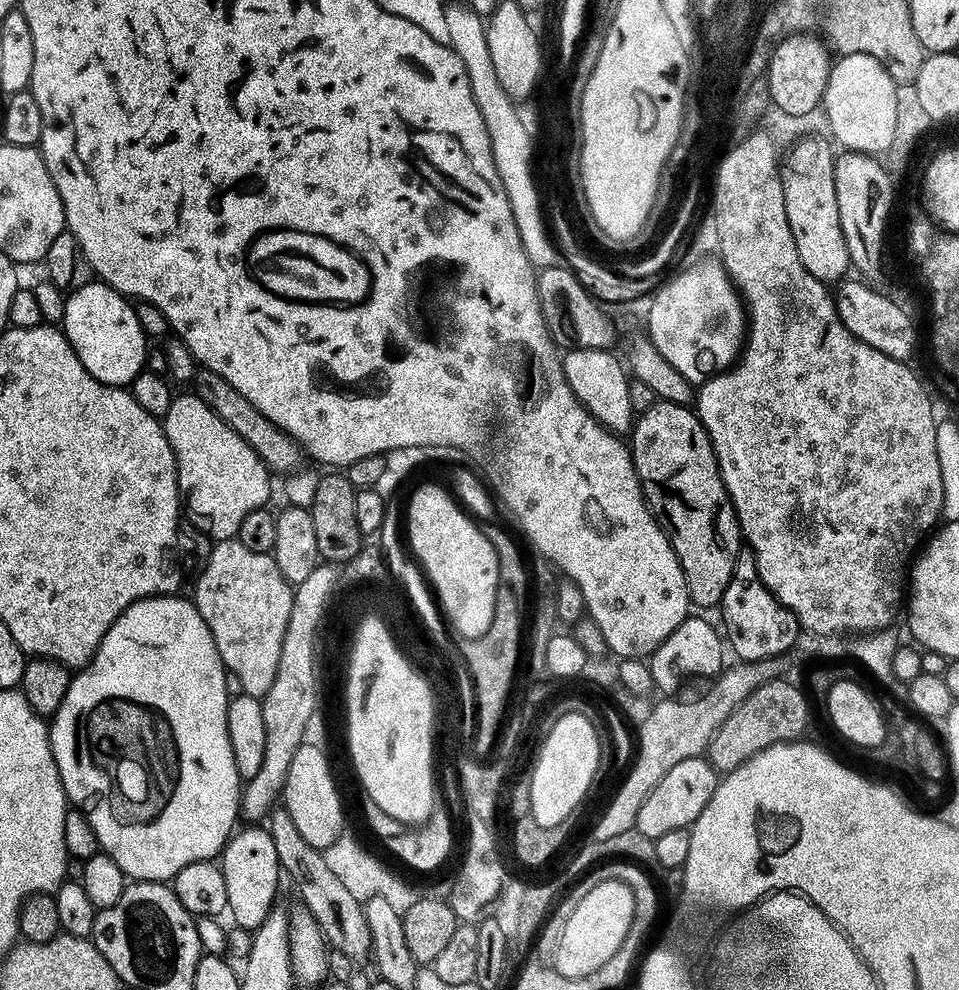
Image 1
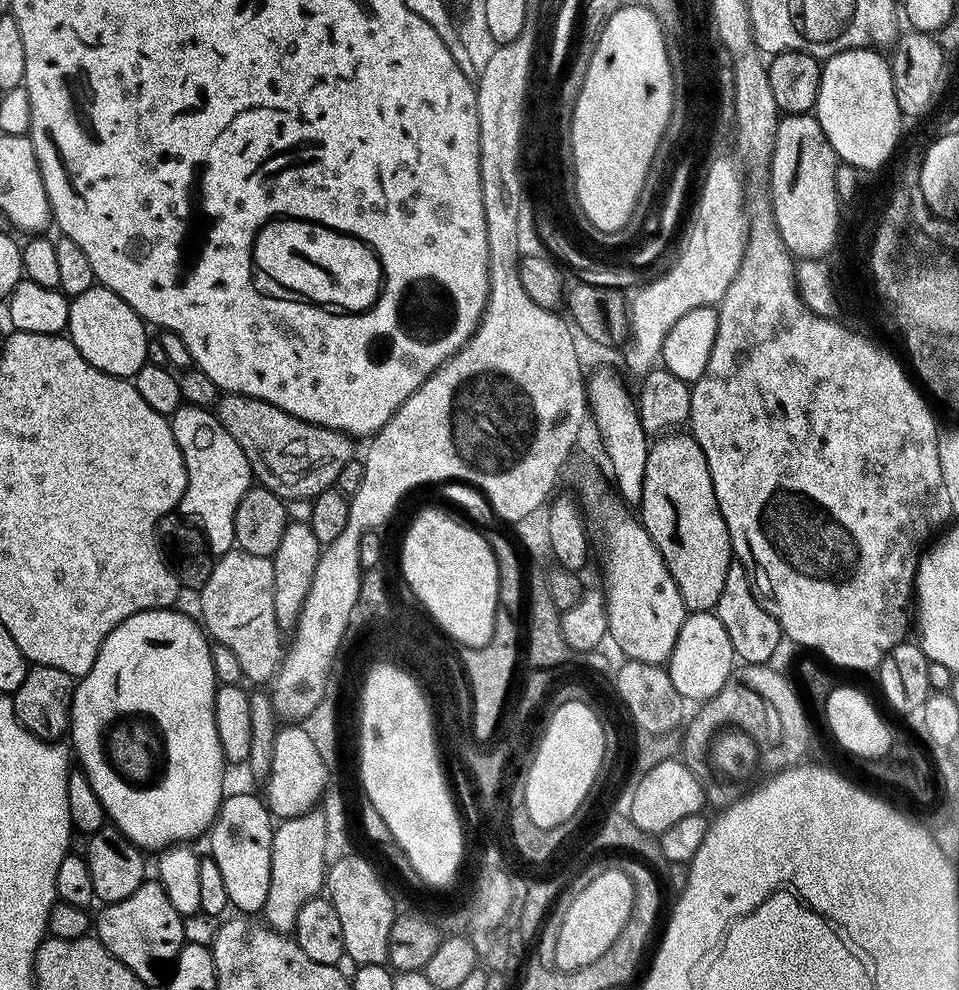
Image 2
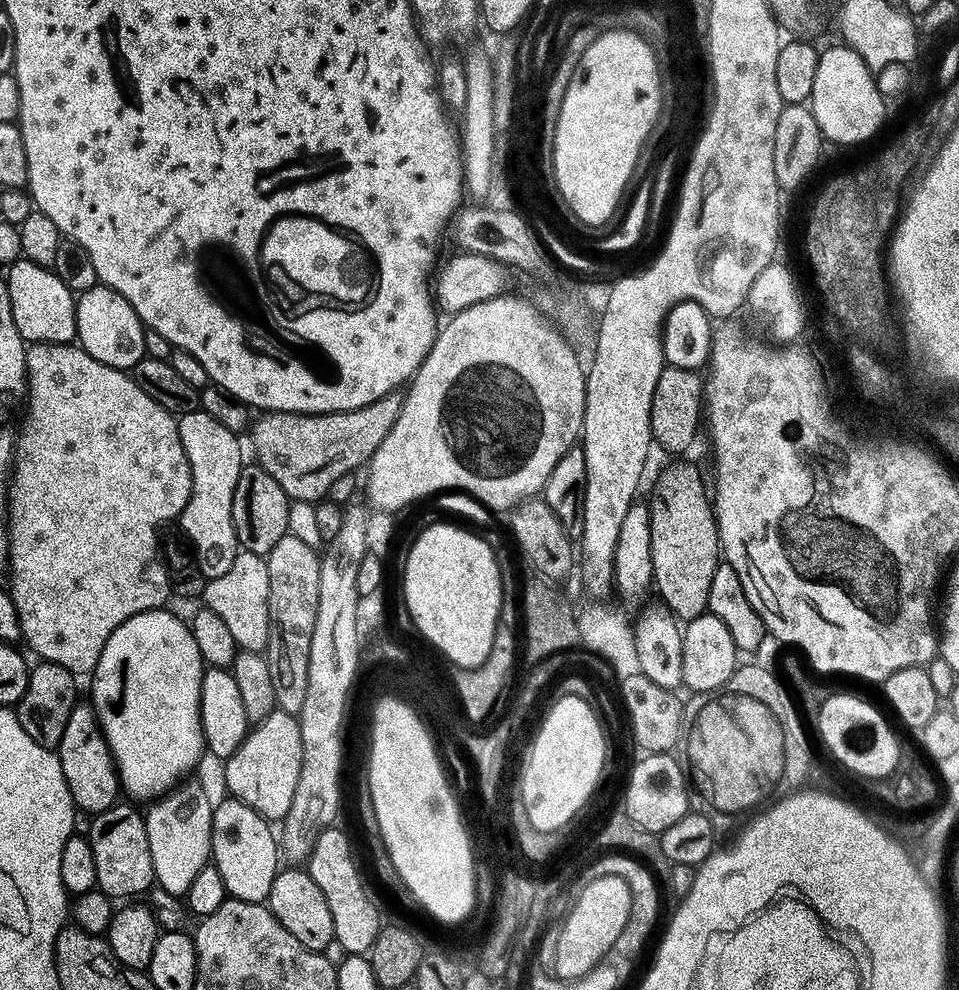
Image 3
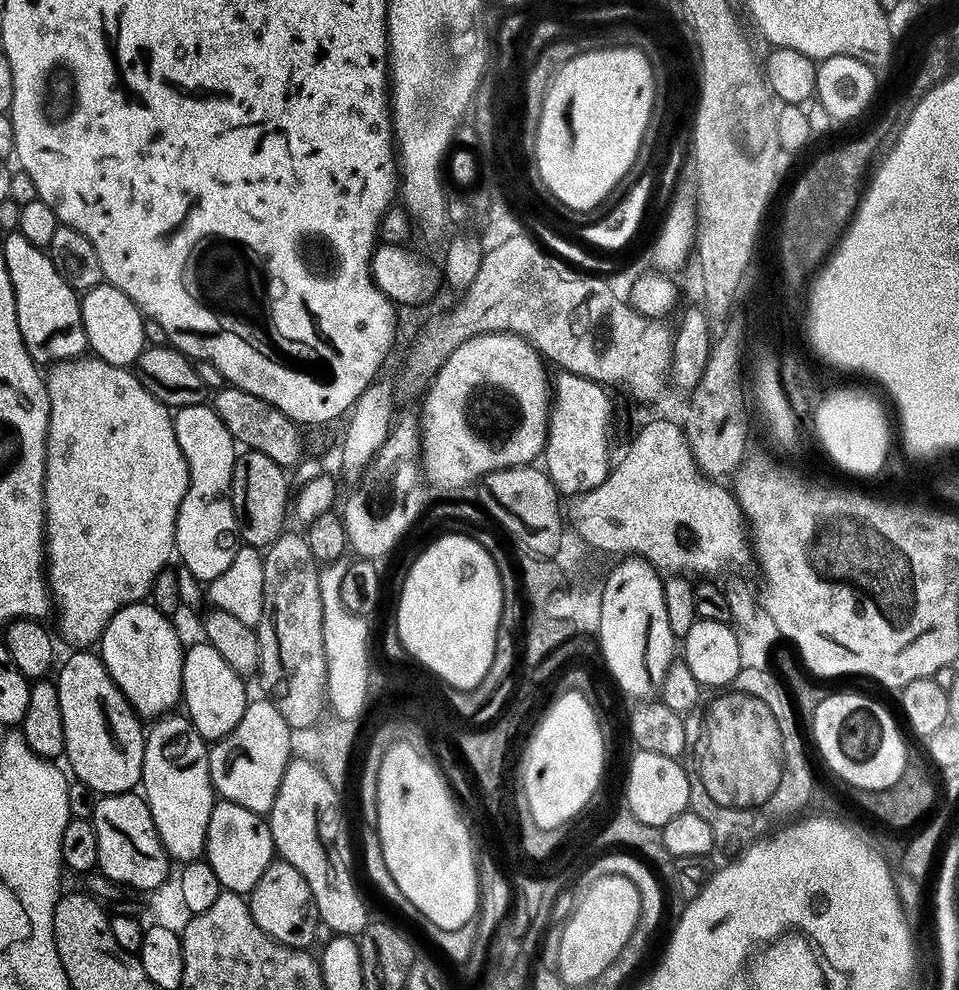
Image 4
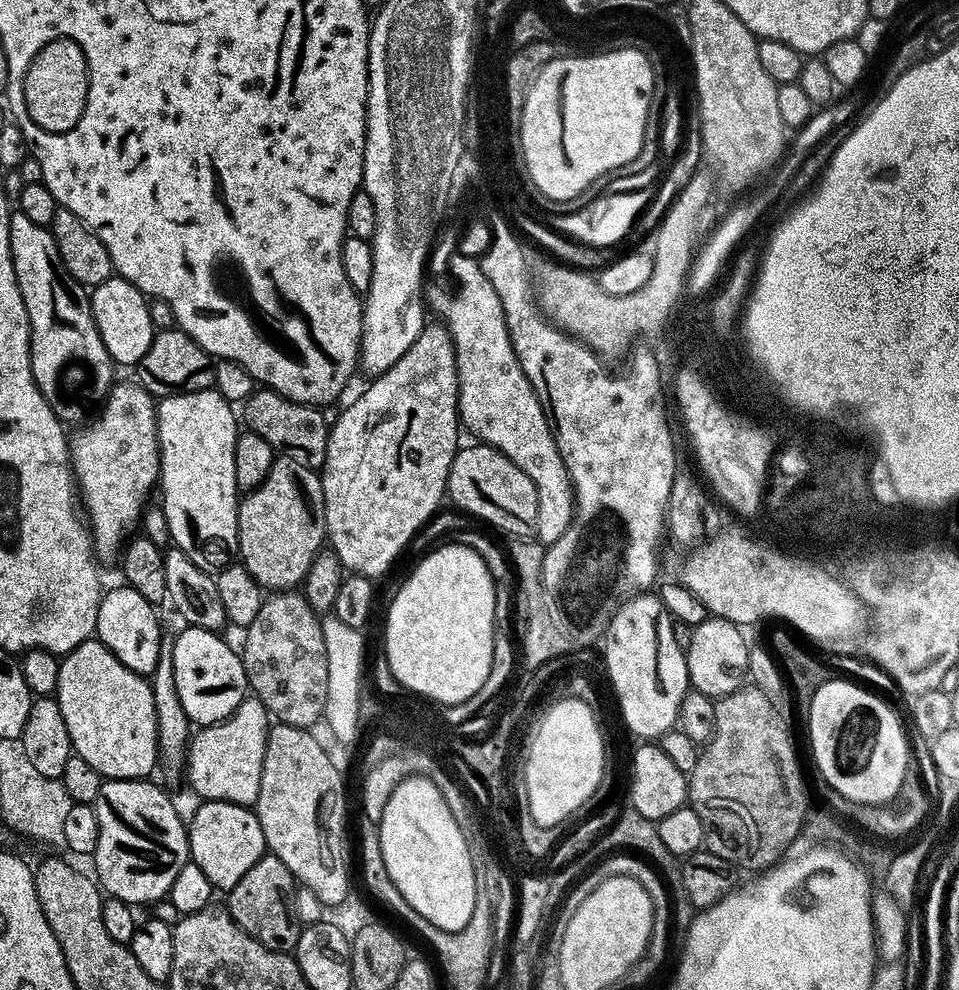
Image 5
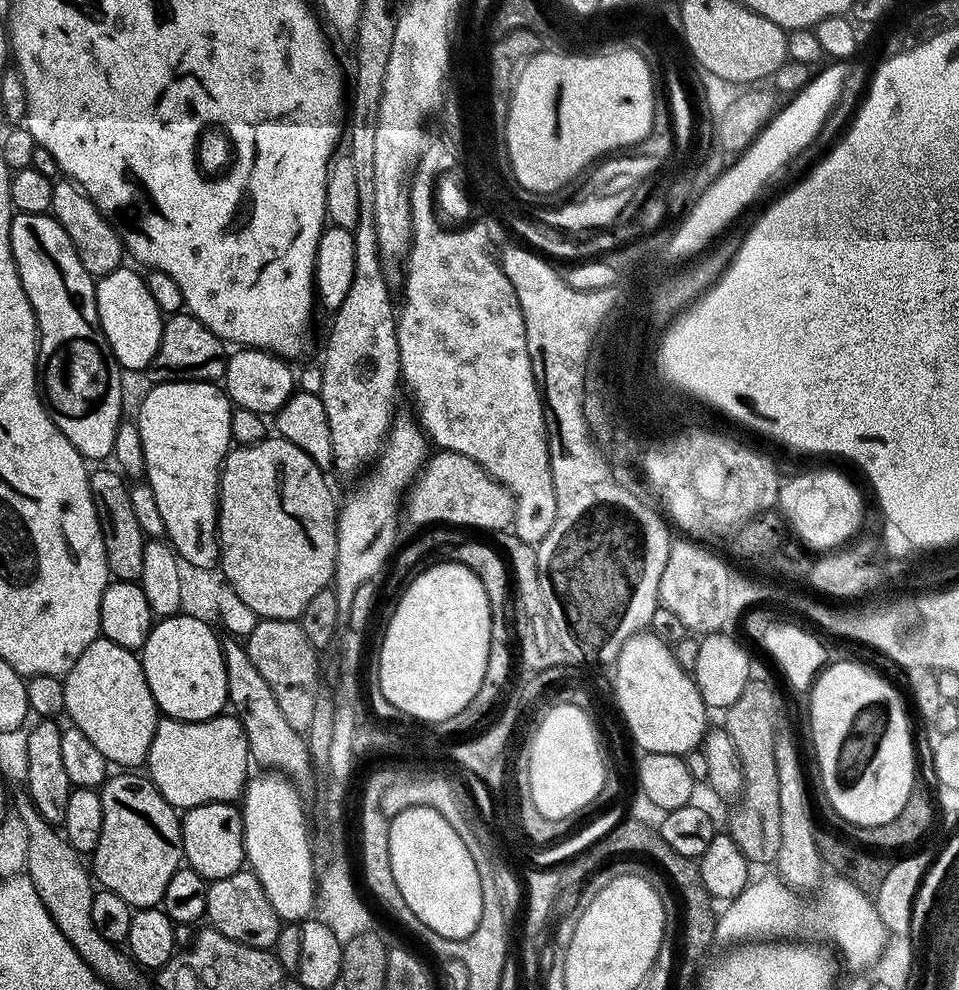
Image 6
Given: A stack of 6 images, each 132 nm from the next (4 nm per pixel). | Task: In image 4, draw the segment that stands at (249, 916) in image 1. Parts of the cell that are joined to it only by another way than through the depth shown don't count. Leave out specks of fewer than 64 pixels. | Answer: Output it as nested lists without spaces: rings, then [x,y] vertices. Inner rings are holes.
[[[223,798],[217,799],[210,814],[203,855],[214,874],[218,874],[221,889],[251,893],[274,859],[272,831],[268,829],[267,819],[261,813],[246,810],[246,806],[238,806]]]

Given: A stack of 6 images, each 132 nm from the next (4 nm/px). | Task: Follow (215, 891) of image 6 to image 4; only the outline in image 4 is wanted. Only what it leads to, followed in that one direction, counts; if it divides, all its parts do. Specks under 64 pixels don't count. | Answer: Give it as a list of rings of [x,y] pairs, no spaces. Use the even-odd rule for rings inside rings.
[[[273,859],[272,865],[262,874],[250,893],[248,911],[252,914],[252,921],[278,944],[303,949],[316,944],[318,917],[312,891],[303,873],[285,860]]]

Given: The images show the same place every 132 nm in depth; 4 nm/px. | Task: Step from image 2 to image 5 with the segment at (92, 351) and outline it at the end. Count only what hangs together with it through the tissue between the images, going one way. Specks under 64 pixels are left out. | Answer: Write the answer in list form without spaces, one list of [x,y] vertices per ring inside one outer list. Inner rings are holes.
[[[113,275],[112,279],[102,282],[91,289],[92,316],[102,334],[102,342],[117,365],[139,365],[140,360],[150,350],[154,329],[152,327],[149,297],[138,291],[128,280]]]

